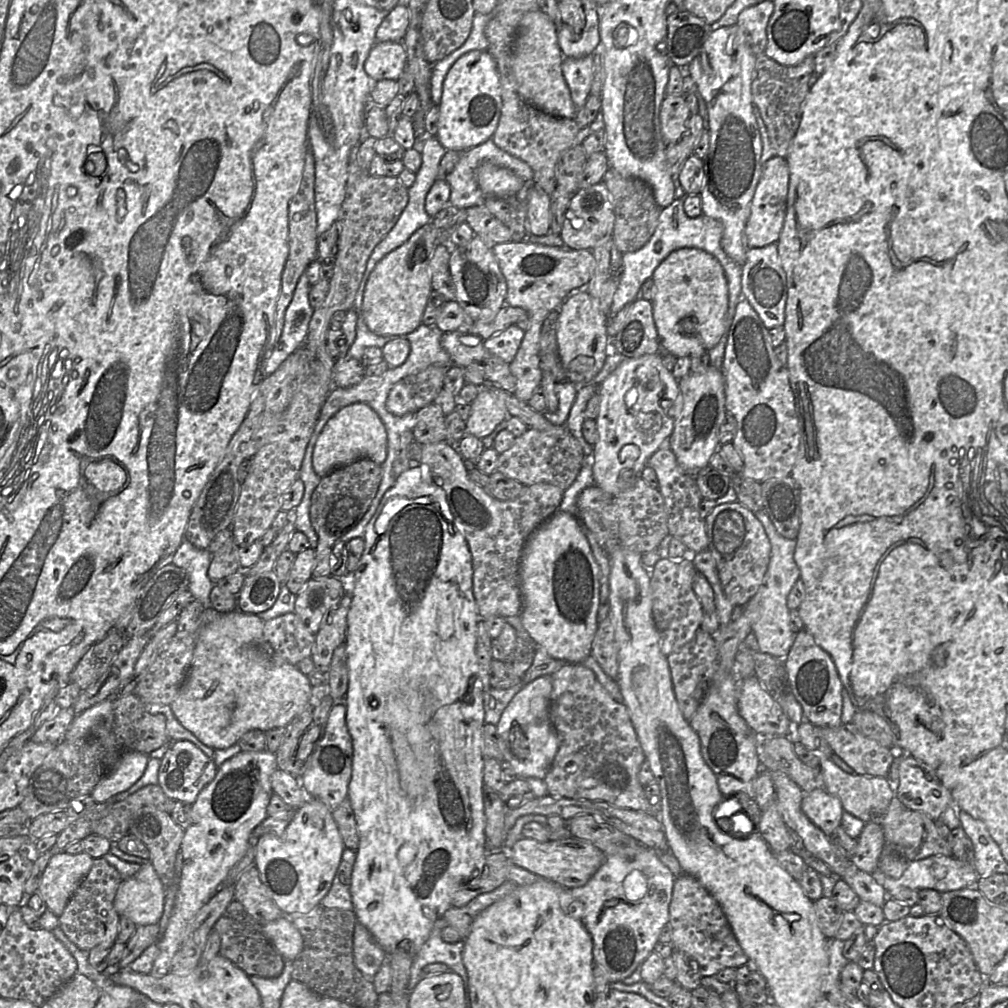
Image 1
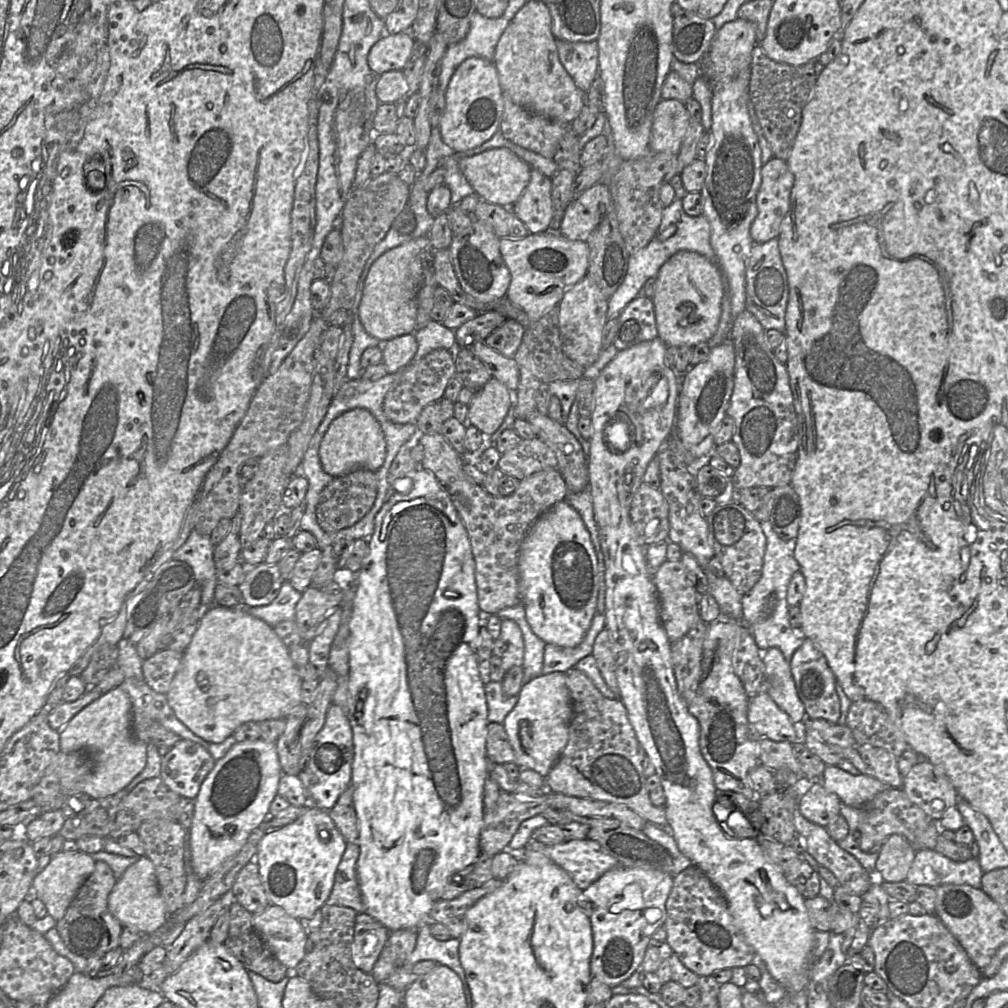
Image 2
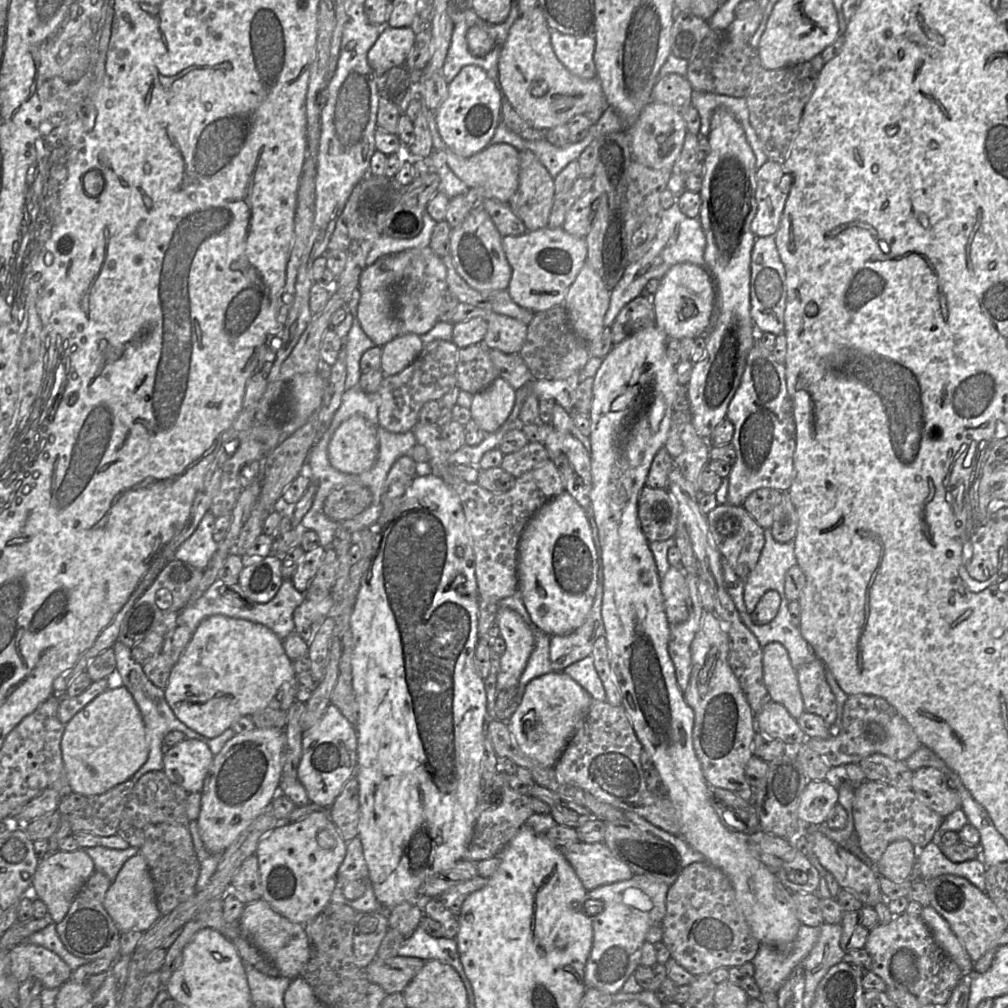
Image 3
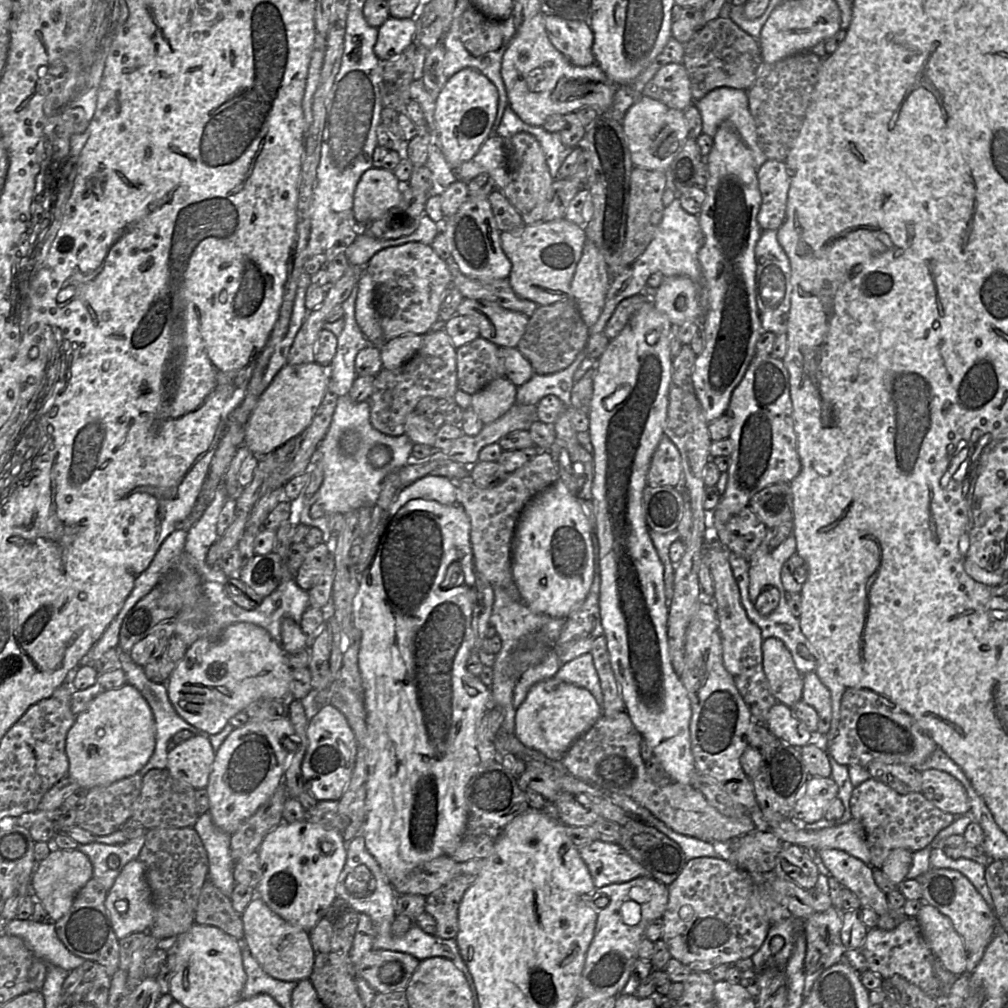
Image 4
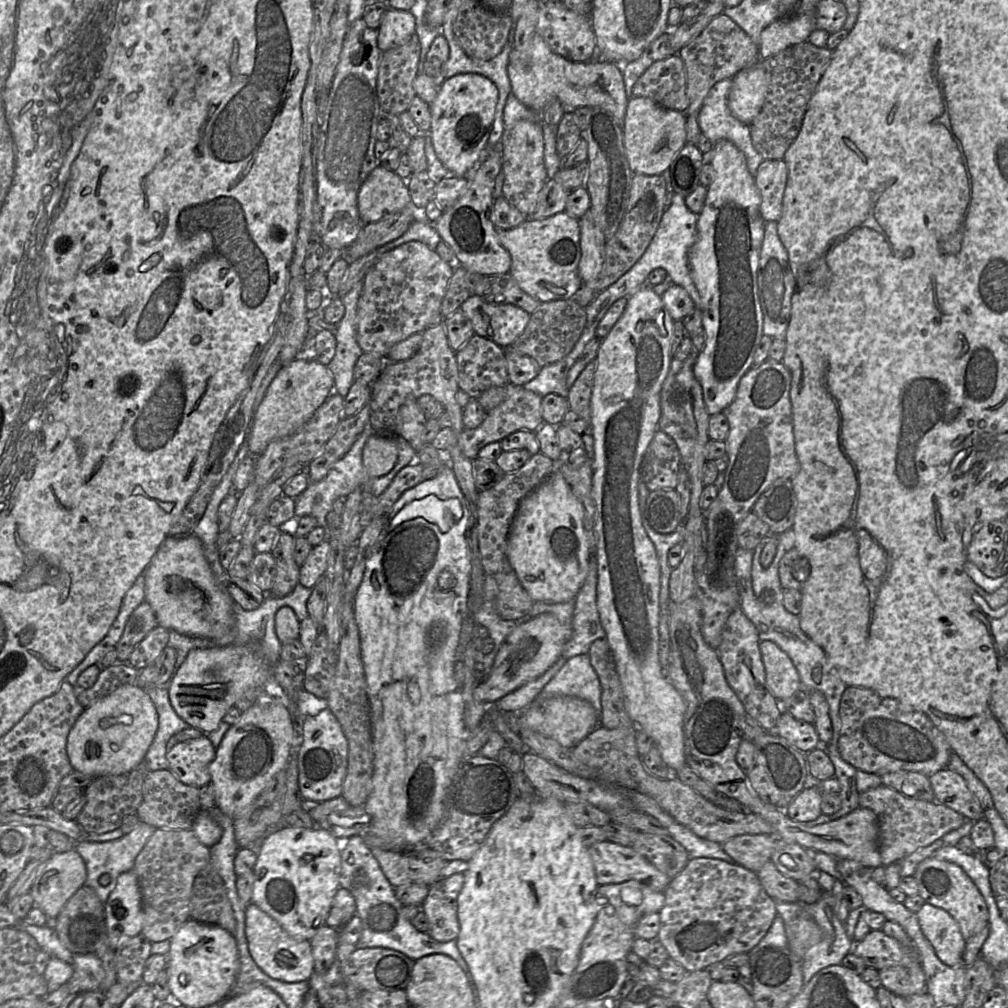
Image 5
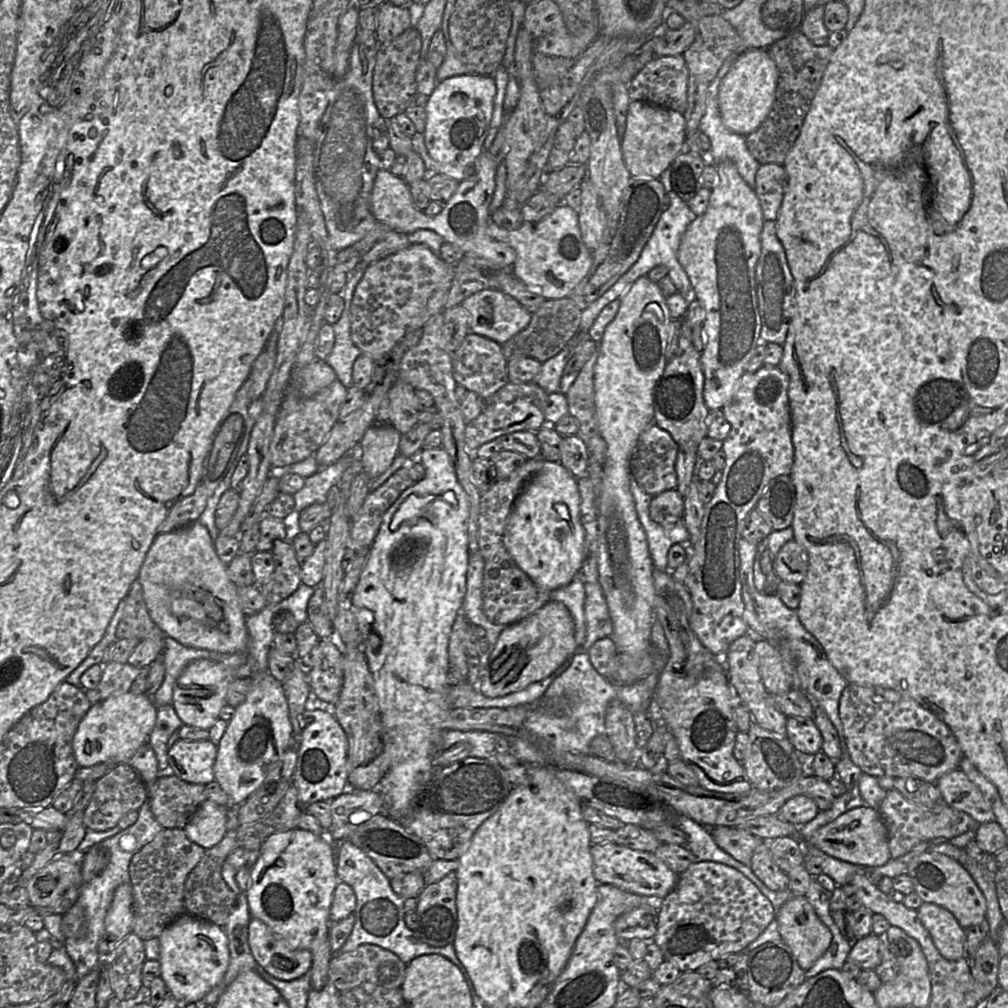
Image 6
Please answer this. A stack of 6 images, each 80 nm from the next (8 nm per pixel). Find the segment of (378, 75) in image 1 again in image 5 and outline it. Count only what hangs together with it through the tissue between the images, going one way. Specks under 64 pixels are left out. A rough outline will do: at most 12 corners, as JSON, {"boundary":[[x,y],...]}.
{"boundary":[[388,8],[378,30],[378,48],[388,51],[416,34],[409,11]]}

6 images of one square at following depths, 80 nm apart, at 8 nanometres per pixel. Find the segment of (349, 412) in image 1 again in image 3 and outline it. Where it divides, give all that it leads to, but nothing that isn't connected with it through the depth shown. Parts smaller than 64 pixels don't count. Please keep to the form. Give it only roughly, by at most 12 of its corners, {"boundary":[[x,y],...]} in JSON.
{"boundary":[[359,415],[343,421],[328,445],[331,465],[369,470],[376,428]]}

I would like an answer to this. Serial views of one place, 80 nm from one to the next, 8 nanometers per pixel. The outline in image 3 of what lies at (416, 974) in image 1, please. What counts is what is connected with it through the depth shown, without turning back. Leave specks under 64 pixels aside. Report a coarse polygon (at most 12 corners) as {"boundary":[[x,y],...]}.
{"boundary":[[419,925],[398,955],[447,963],[470,982],[456,938],[435,938]]}

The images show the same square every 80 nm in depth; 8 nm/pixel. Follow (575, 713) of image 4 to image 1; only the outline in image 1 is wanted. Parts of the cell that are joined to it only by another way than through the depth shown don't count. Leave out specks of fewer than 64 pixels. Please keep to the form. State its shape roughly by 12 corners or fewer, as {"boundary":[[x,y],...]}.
{"boundary":[[551,675],[512,698],[496,725],[503,762],[544,779],[559,739]]}

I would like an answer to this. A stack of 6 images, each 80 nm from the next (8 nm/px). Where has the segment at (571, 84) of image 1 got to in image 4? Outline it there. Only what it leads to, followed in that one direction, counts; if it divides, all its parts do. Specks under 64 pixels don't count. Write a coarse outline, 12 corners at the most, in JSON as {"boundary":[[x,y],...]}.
{"boundary":[[544,15],[550,42],[572,65],[595,64],[588,21]]}

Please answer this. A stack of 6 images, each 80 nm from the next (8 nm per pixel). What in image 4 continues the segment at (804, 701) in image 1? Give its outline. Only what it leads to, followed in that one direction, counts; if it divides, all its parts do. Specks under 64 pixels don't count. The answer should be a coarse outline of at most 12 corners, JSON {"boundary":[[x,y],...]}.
{"boundary":[[815,672],[803,675],[802,699],[819,716],[817,733],[832,720],[831,694]]}

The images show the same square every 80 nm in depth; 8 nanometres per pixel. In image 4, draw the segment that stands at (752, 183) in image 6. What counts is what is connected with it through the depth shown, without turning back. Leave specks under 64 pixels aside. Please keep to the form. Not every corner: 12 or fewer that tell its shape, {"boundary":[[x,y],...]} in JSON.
{"boundary":[[719,87],[693,102],[702,133],[730,123],[754,159],[767,160],[745,90]]}

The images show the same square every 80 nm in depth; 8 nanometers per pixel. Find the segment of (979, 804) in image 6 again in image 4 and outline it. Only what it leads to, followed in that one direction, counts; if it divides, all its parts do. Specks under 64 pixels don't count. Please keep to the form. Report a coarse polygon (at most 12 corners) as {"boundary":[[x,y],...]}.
{"boundary":[[921,771],[923,796],[955,816],[969,814],[963,785],[947,772]]}

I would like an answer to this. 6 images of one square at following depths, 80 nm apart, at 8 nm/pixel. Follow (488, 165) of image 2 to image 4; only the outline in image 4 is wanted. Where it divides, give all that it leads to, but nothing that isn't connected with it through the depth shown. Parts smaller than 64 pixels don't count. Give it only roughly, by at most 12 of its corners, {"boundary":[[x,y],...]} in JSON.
{"boundary":[[490,135],[471,160],[451,167],[468,184],[486,173],[494,189],[510,181],[505,139]]}

